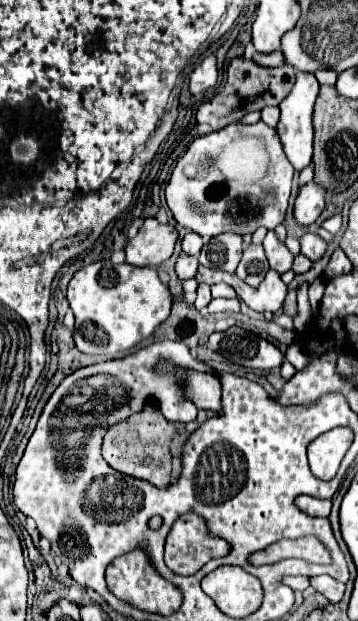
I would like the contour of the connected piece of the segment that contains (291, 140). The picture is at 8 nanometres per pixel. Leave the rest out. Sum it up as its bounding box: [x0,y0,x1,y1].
[276,72,320,172]

